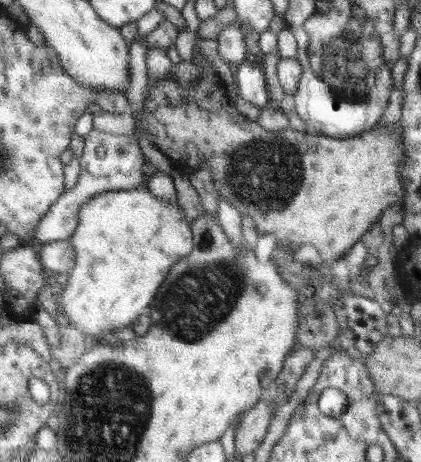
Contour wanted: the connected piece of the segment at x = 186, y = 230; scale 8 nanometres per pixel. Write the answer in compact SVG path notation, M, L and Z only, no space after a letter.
M147 188L114 190L114 192L104 192L104 194L96 194L96 196L92 196L92 198L80 208L79 224L76 226L76 230L69 241L76 252L76 264L67 271L67 285L62 286L64 292L57 297L57 300L62 303L61 306L64 308L64 314L69 318L68 323L76 326L76 328L79 328L80 331L82 331L82 334L87 338L86 342L89 342L92 338L97 340L99 334L114 334L115 329L132 326L134 321L136 321L141 314L147 313L151 302L155 300L156 293L162 288L162 284L164 280L166 280L167 274L171 272L171 268L176 262L187 257L194 250L194 234L192 234L191 224L188 223L186 213L184 213L184 209L180 207L178 200L174 201L174 203L162 201L162 199L158 198L156 194L152 193L152 191L149 191Z

